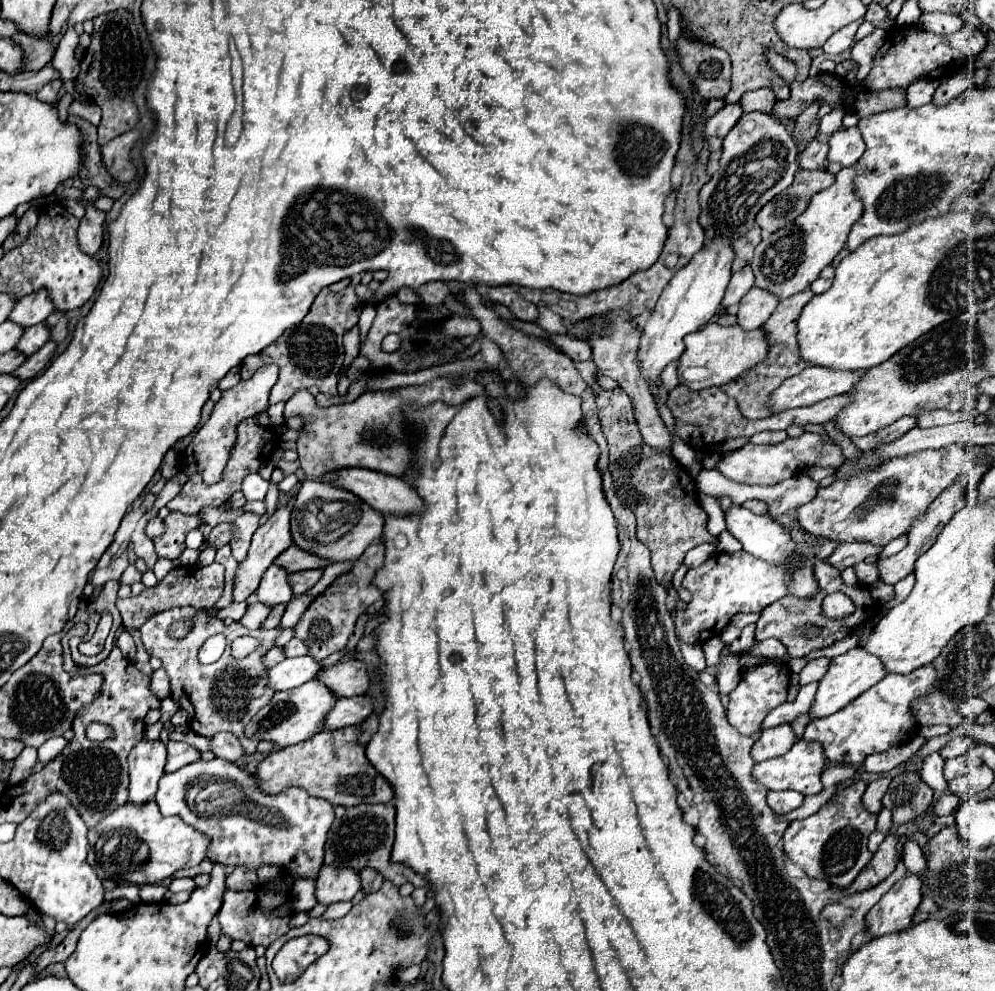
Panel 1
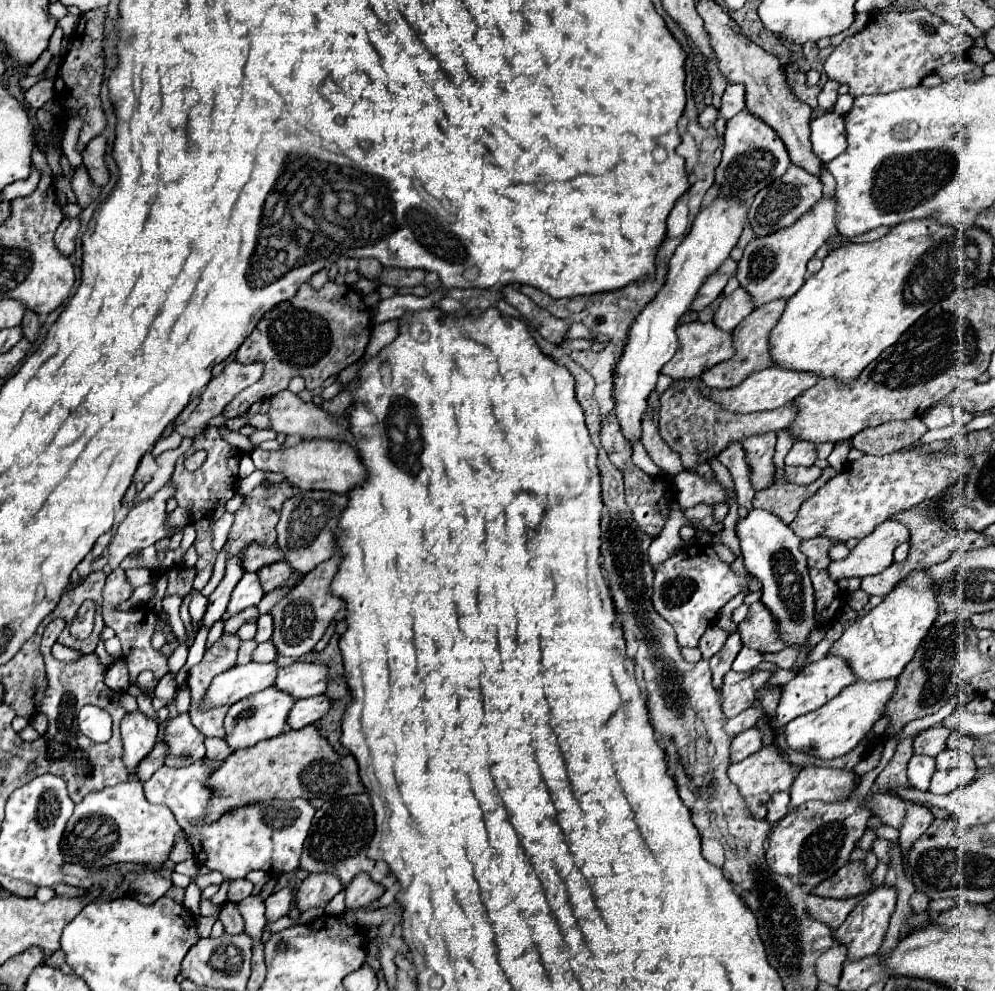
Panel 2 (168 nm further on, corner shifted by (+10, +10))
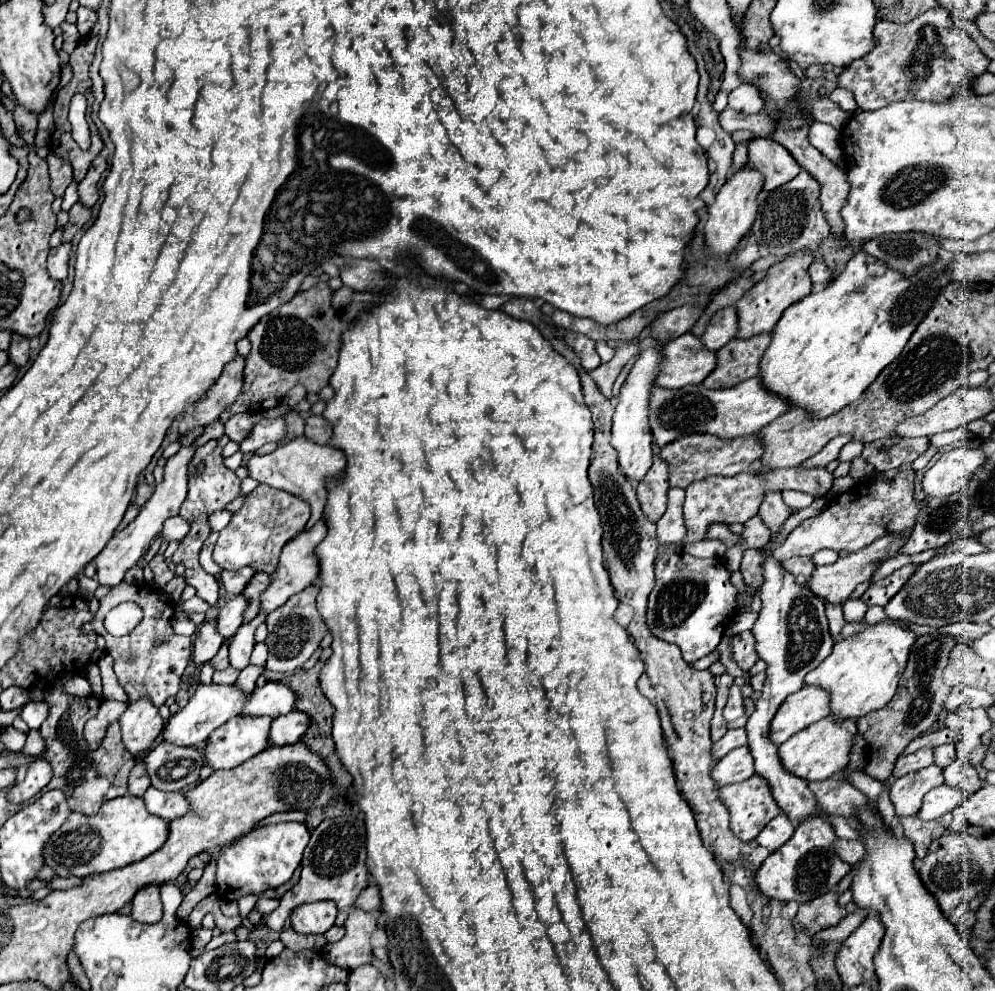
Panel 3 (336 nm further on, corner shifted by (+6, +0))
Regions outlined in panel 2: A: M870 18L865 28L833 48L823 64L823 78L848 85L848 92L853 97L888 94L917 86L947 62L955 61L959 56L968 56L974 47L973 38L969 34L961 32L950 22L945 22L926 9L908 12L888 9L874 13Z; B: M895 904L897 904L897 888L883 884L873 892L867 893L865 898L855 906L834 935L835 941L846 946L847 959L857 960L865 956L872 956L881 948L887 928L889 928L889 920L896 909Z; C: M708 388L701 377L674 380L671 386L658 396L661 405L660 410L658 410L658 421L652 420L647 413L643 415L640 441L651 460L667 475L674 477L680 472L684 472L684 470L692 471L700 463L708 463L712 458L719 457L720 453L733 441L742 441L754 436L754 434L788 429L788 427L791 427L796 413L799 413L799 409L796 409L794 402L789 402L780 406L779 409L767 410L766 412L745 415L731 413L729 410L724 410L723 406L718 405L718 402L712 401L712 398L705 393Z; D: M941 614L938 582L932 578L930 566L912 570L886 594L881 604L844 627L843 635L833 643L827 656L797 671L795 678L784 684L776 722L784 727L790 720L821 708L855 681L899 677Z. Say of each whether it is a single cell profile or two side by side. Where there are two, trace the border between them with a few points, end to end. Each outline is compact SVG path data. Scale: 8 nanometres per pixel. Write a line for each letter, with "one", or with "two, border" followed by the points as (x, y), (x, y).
A: one
B: one
C: two, border (657, 422), (658, 434), (679, 455), (684, 469)
D: two, border (829, 653), (841, 656), (852, 670), (856, 680)

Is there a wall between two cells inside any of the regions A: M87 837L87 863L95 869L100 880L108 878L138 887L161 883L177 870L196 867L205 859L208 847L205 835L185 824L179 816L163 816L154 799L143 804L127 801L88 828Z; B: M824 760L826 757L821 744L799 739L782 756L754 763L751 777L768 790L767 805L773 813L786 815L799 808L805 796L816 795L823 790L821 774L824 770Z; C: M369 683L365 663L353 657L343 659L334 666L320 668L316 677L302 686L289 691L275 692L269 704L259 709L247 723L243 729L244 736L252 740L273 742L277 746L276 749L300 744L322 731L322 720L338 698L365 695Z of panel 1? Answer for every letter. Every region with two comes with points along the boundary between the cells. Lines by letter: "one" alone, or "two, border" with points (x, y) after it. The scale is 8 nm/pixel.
A: one
B: two, border (768, 791), (792, 789), (804, 796)
C: two, border (313, 679), (322, 683), (337, 698)

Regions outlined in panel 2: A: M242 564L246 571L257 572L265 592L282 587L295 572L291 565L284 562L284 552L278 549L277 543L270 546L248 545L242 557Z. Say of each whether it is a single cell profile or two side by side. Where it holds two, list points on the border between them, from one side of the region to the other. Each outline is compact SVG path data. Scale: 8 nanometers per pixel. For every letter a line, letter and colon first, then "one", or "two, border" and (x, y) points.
A: two, border (283, 559), (263, 565), (256, 571)

